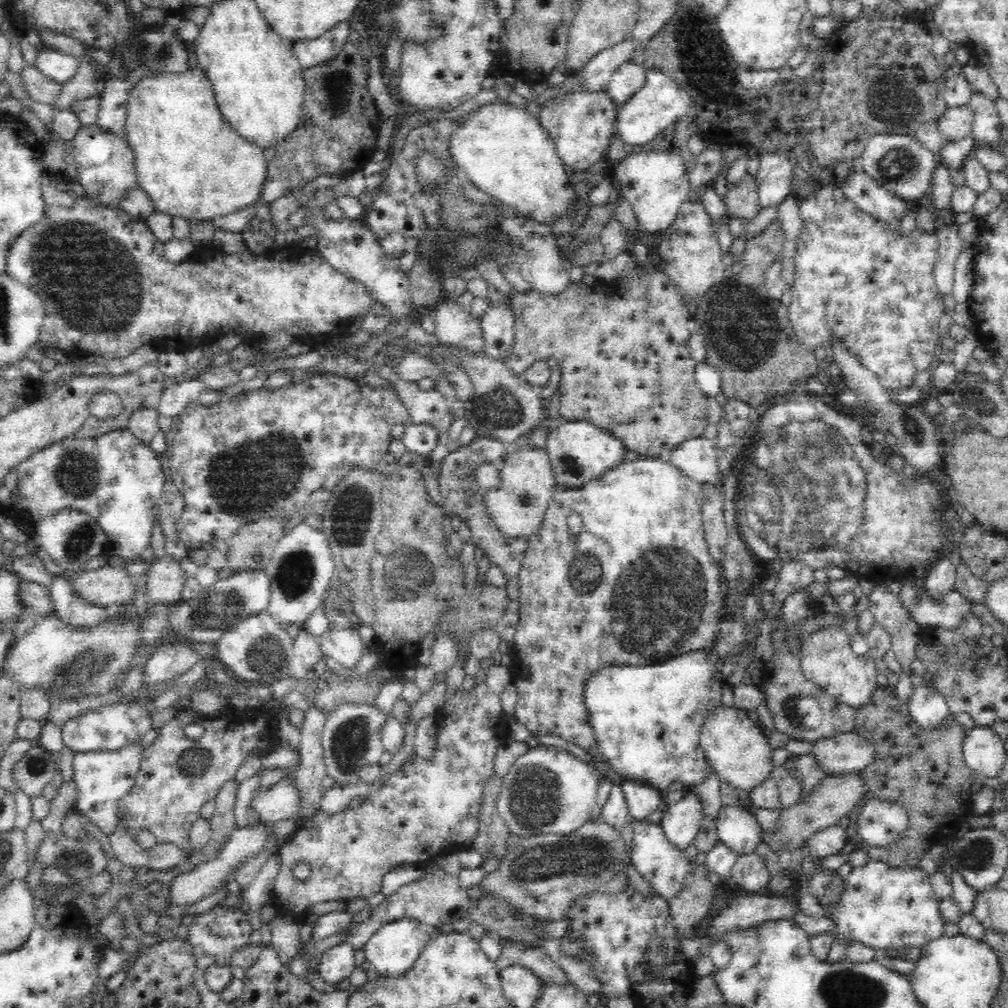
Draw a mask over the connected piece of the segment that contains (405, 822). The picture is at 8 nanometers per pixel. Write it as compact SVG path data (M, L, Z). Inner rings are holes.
M493 665L492 670L487 672L487 677L485 681L474 685L472 689L463 691L458 690L453 692L452 696L446 700L446 702L440 706L435 716L435 722L437 723L437 751L433 756L431 761L418 759L417 756L414 758L408 758L406 764L401 768L401 772L393 774L388 780L385 781L384 785L380 787L377 791L371 790L363 796L363 802L358 806L358 808L350 808L346 806L338 812L326 812L319 808L312 818L309 818L298 830L295 832L294 836L284 844L278 853L278 870L274 874L273 885L272 885L272 899L275 906L282 906L282 908L287 908L291 912L305 912L315 904L326 902L329 900L341 900L344 898L366 898L369 899L372 894L380 892L381 888L381 877L389 872L393 867L401 864L408 864L413 862L415 864L420 864L423 860L428 860L434 858L437 855L442 854L449 847L452 847L452 842L462 842L466 836L474 836L477 833L479 826L479 814L481 809L481 803L484 801L483 786L486 776L490 774L490 770L494 766L494 758L497 754L497 749L504 744L504 725L505 721L503 718L502 711L500 711L500 699L498 699L499 694L511 683L511 671L508 667L504 665ZM306 862L310 866L311 873L307 879L299 881L292 874L294 874L294 868L296 864Z

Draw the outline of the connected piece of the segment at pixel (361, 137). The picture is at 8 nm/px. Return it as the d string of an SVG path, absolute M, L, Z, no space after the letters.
M347 38L345 46L339 52L320 63L302 68L302 74L306 87L304 114L298 129L284 144L275 148L273 158L266 165L260 189L262 198L267 203L282 197L287 191L298 189L302 180L307 181L321 174L343 175L350 170L361 171L371 159L378 157L376 142L381 122L368 87L370 61L362 56L359 44Z

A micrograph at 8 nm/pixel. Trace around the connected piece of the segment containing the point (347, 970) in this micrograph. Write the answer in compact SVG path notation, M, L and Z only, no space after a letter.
M345 940L326 948L318 957L318 968L316 974L326 983L336 984L349 977L355 968L353 953L355 949L350 940Z

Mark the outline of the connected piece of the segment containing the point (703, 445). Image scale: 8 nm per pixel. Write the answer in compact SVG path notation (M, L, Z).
M702 436L679 444L669 460L680 472L700 485L716 486L722 483L725 474L718 452L716 442Z

